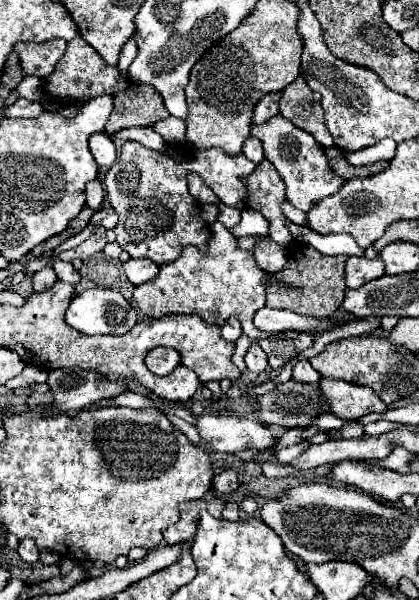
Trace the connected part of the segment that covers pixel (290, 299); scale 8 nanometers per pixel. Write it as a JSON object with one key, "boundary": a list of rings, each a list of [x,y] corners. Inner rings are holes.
{"boundary":[[[293,242],[287,248],[289,262],[283,272],[275,274],[281,282],[285,282],[289,288],[277,288],[277,286],[267,286],[267,306],[269,308],[287,308],[297,314],[305,316],[331,316],[339,310],[343,296],[345,296],[345,262],[347,256],[325,256],[317,252],[311,246]],[[295,248],[307,248],[307,250],[295,250]]]}

